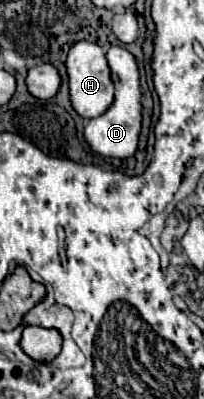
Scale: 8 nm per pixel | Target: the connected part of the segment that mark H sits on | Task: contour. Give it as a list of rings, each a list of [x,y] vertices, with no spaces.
[[[77,41],[71,45],[67,53],[65,67],[69,77],[69,97],[71,97],[73,109],[83,119],[99,117],[99,113],[105,113],[107,105],[111,105],[113,101],[113,81],[111,81],[111,73],[109,73],[109,65],[107,65],[103,49],[89,41]]]

